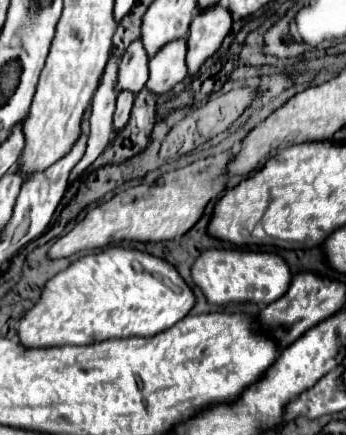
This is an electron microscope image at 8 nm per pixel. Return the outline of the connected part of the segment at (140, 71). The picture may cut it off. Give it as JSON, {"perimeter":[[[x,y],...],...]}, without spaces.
{"perimeter":[[[135,40],[119,60],[115,92],[127,90],[131,94],[139,94],[147,82],[147,76],[149,76],[147,56],[141,46],[141,40]]]}

